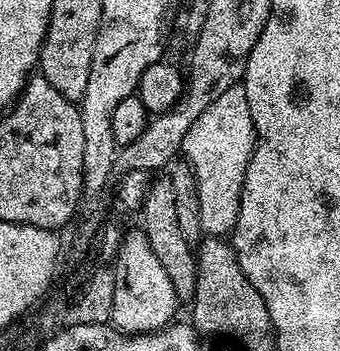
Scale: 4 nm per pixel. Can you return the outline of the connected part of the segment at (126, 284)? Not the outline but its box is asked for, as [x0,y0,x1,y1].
[110,227,181,333]

